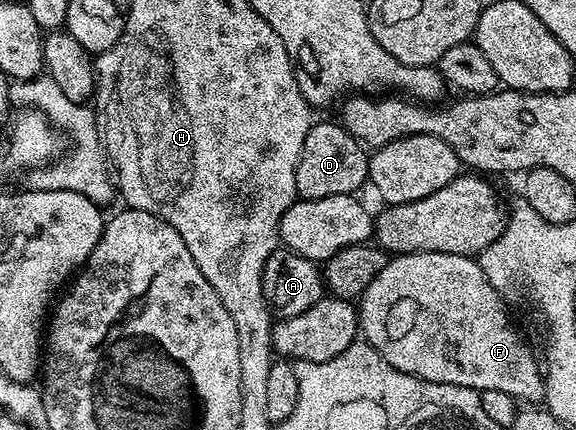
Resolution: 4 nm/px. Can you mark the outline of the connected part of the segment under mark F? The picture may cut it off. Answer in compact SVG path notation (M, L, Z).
M413 252L407 256L394 256L387 259L384 270L368 282L368 286L362 291L360 299L357 301L358 327L360 336L367 344L382 355L385 362L390 363L396 370L404 374L415 376L418 379L424 379L428 382L448 383L452 386L464 386L465 388L474 388L479 394L484 390L500 390L503 394L513 396L519 402L525 402L530 406L538 406L546 399L546 382L543 369L540 367L540 360L534 357L532 349L526 345L524 337L518 333L516 325L510 321L510 316L506 313L506 304L501 300L499 289L488 282L484 270L478 265L477 259L468 256L457 256L456 254L444 254L443 252Z

